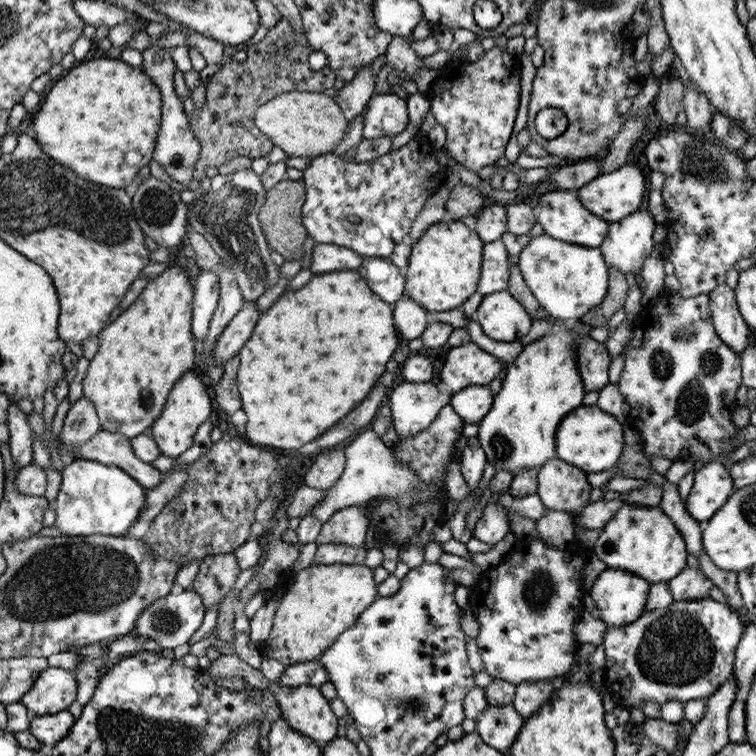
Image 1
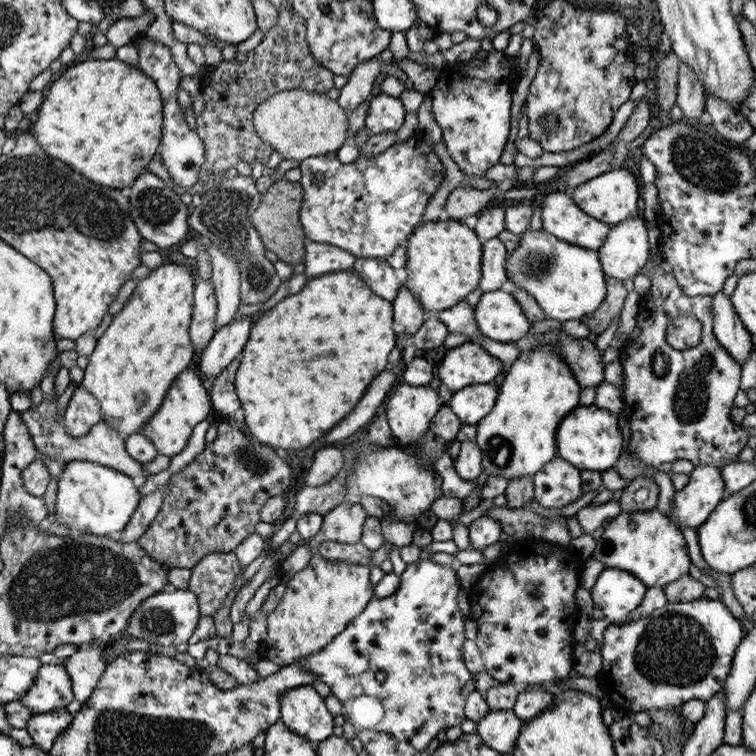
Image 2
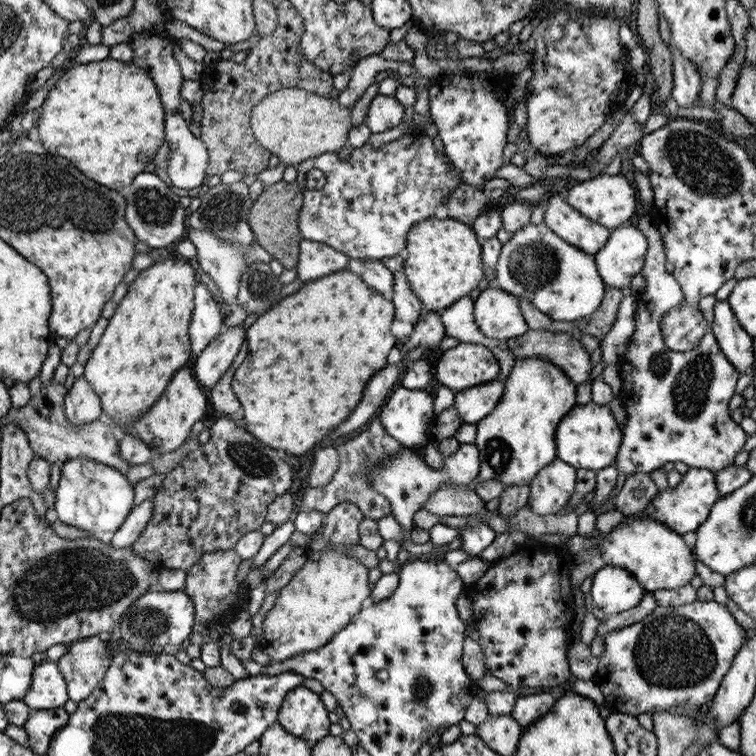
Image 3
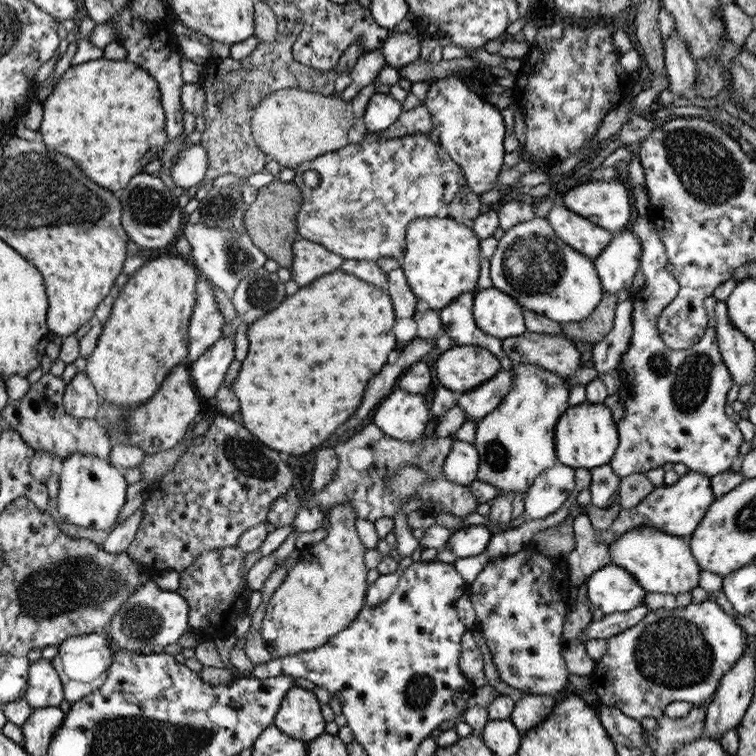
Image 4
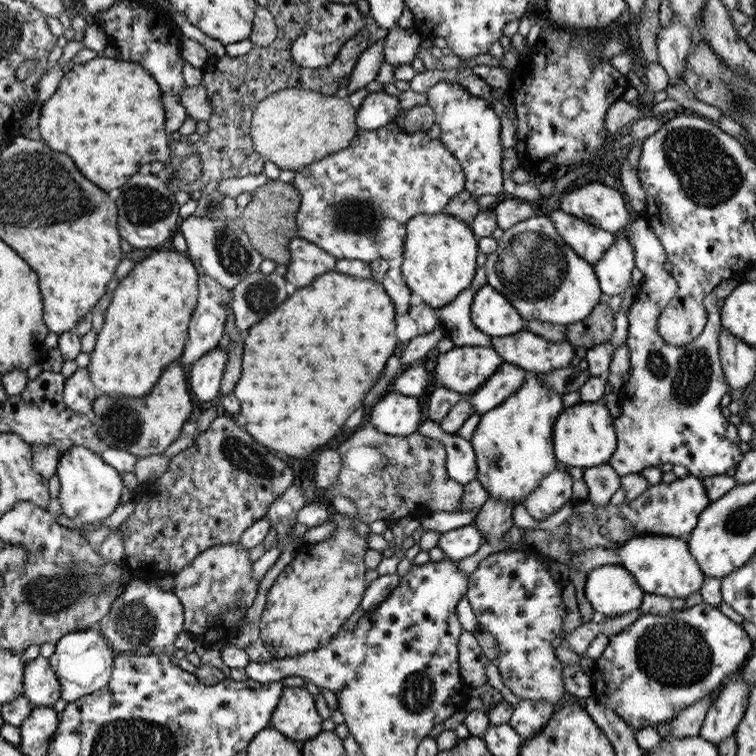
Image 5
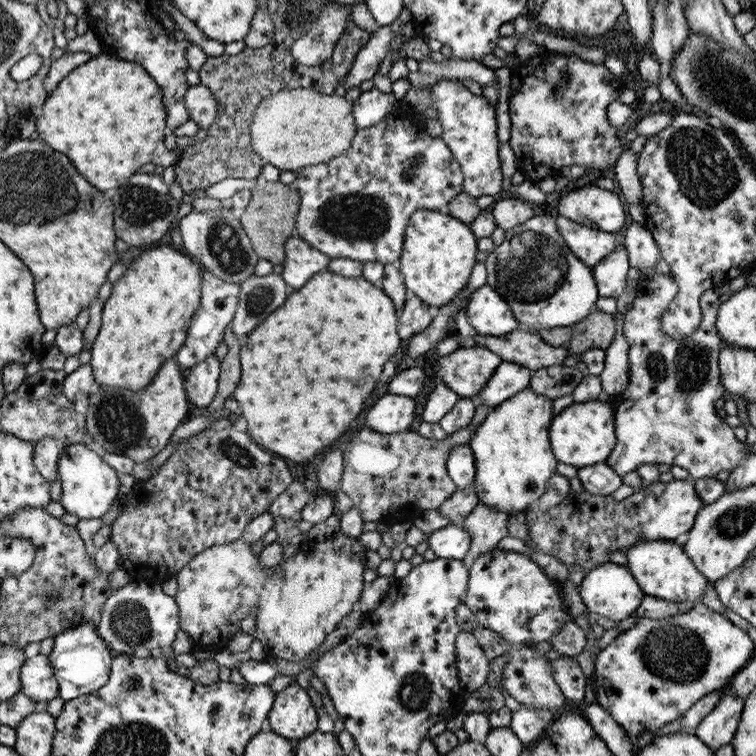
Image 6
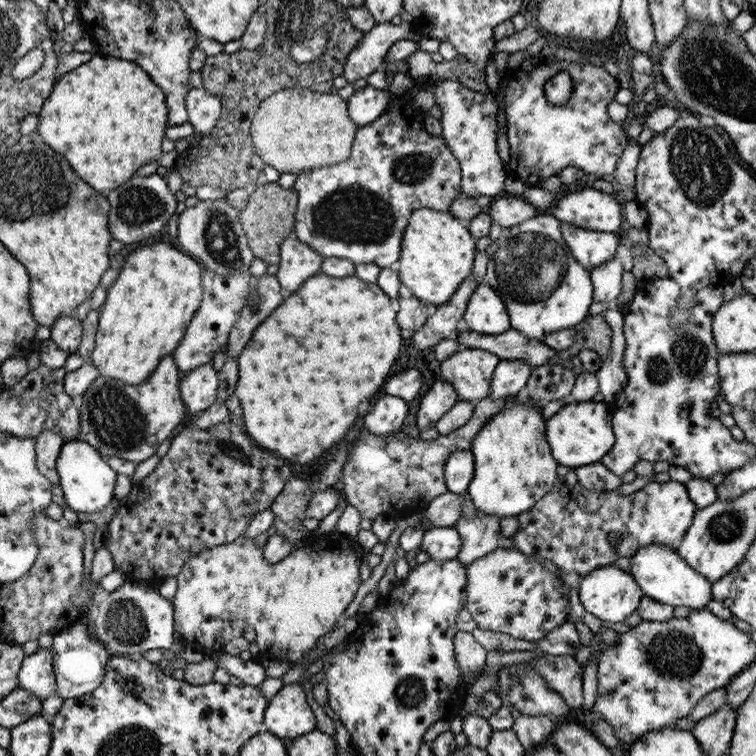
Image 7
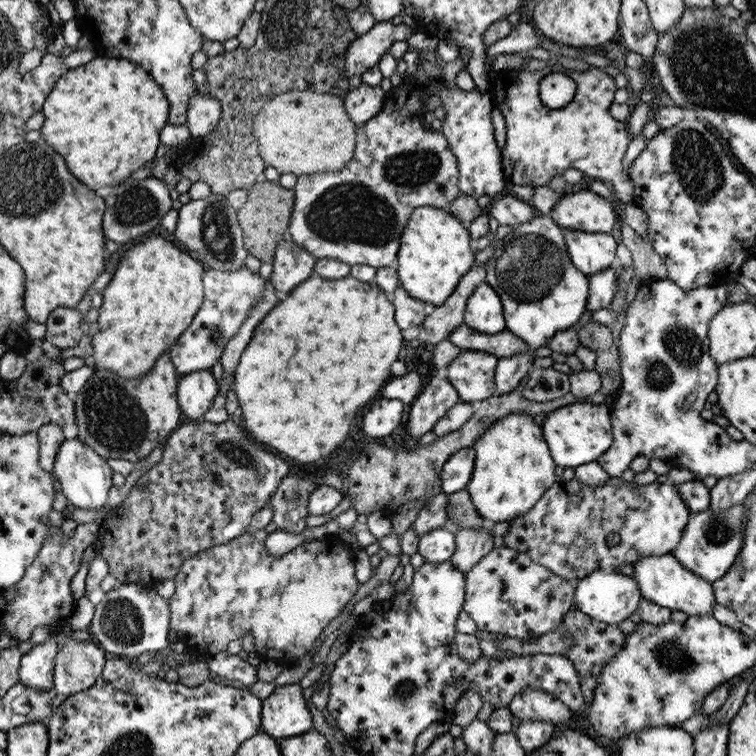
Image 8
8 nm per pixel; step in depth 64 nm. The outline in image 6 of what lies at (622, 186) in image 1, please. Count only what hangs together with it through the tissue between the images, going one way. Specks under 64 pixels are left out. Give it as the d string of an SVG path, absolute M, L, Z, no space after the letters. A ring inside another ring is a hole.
M595 184L566 193L557 208L560 216L588 228L614 232L626 224L626 212L618 194Z

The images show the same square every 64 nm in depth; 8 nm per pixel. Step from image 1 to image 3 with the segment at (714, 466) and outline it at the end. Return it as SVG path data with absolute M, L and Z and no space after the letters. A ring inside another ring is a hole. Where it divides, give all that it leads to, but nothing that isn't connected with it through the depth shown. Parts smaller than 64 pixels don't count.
M690 468L682 475L680 483L675 488L668 487L658 491L651 503L638 514L639 516L654 516L674 532L684 535L695 530L706 520L712 505L721 498L717 491L715 474L707 468Z

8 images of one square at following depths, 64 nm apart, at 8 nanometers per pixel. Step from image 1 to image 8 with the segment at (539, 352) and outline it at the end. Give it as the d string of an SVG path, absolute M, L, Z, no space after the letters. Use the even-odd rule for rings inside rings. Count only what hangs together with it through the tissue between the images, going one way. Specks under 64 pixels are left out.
M510 413L494 421L473 444L474 470L466 490L478 514L494 524L528 513L558 478L554 475L557 464L551 457L541 426L534 423L533 417L526 413Z

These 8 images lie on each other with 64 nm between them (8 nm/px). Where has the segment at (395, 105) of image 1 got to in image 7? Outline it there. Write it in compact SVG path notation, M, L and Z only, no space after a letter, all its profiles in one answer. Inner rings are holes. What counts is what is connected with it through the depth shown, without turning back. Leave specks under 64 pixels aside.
M366 85L355 89L347 100L350 119L357 127L368 126L390 108L393 95L388 90L380 90Z

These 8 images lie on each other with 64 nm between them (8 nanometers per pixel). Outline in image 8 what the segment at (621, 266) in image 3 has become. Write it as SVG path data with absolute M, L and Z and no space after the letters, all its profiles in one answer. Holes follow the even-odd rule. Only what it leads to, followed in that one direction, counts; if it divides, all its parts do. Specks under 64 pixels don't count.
M616 266L589 275L587 310L607 308L617 291Z

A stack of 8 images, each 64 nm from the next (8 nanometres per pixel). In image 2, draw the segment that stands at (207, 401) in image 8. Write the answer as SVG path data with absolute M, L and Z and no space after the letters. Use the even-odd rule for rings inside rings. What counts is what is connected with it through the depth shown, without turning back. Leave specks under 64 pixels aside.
M252 315L233 319L226 326L218 329L212 342L200 352L199 371L202 380L212 383L222 370L242 352L253 328Z

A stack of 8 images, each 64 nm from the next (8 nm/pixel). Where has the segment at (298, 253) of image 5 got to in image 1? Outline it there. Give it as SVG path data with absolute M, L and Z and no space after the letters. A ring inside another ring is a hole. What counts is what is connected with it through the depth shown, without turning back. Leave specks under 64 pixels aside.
M316 243L312 248L312 263L310 270L314 275L334 271L358 270L364 262L364 257L350 248L337 244Z

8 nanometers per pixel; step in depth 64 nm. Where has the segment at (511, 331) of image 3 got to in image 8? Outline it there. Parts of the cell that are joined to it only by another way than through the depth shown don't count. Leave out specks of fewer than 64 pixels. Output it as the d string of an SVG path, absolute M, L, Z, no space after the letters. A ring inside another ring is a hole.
M486 282L479 284L468 298L463 319L466 326L487 335L498 334L506 328L500 297Z

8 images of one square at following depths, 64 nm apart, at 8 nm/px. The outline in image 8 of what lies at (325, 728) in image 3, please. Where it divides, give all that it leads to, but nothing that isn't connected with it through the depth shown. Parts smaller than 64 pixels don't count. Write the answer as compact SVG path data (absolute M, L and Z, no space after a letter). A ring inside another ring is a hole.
M299 683L276 687L263 701L261 733L282 740L314 729L305 694Z

